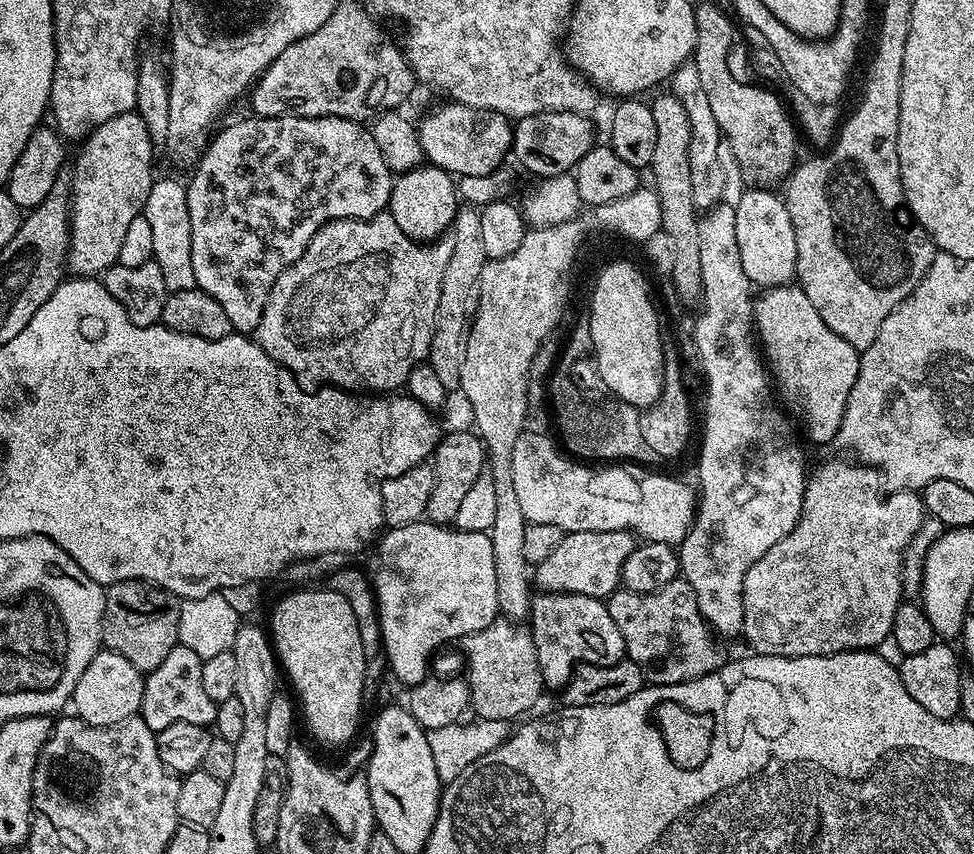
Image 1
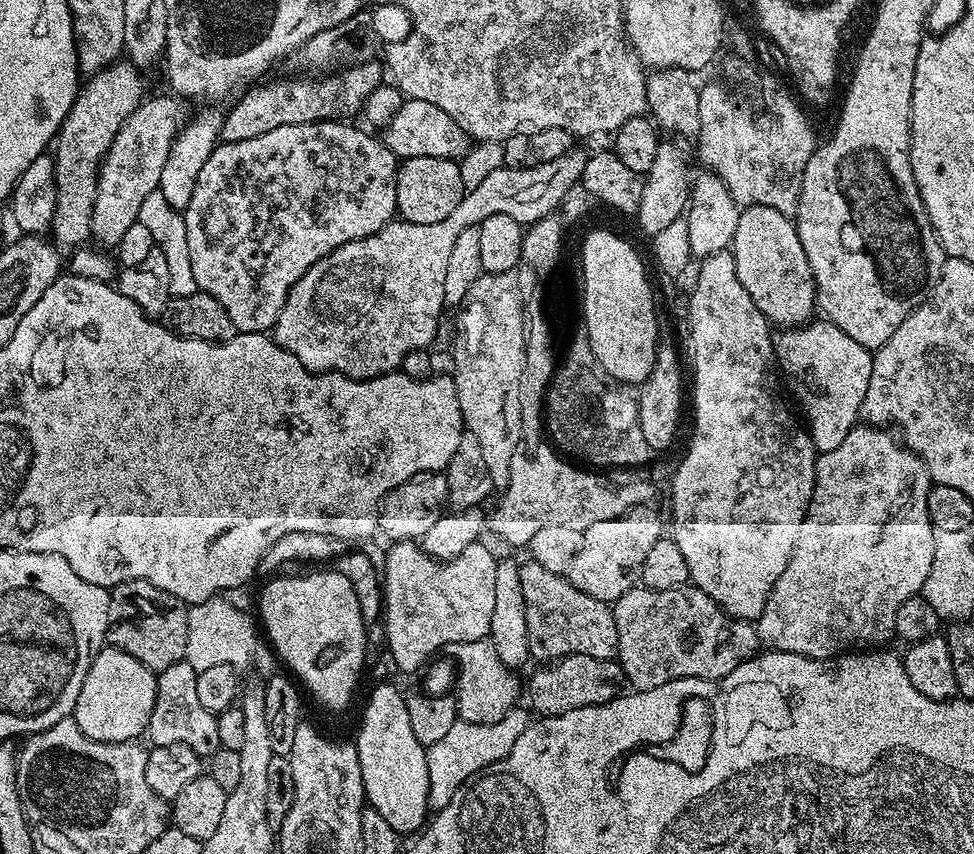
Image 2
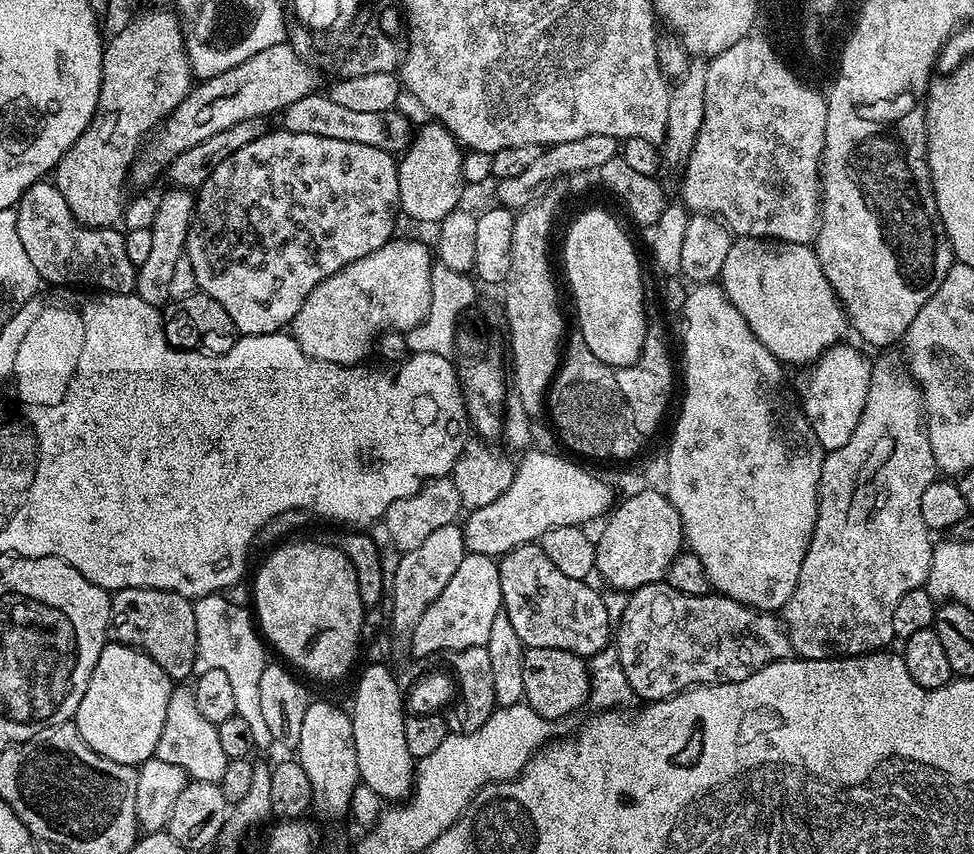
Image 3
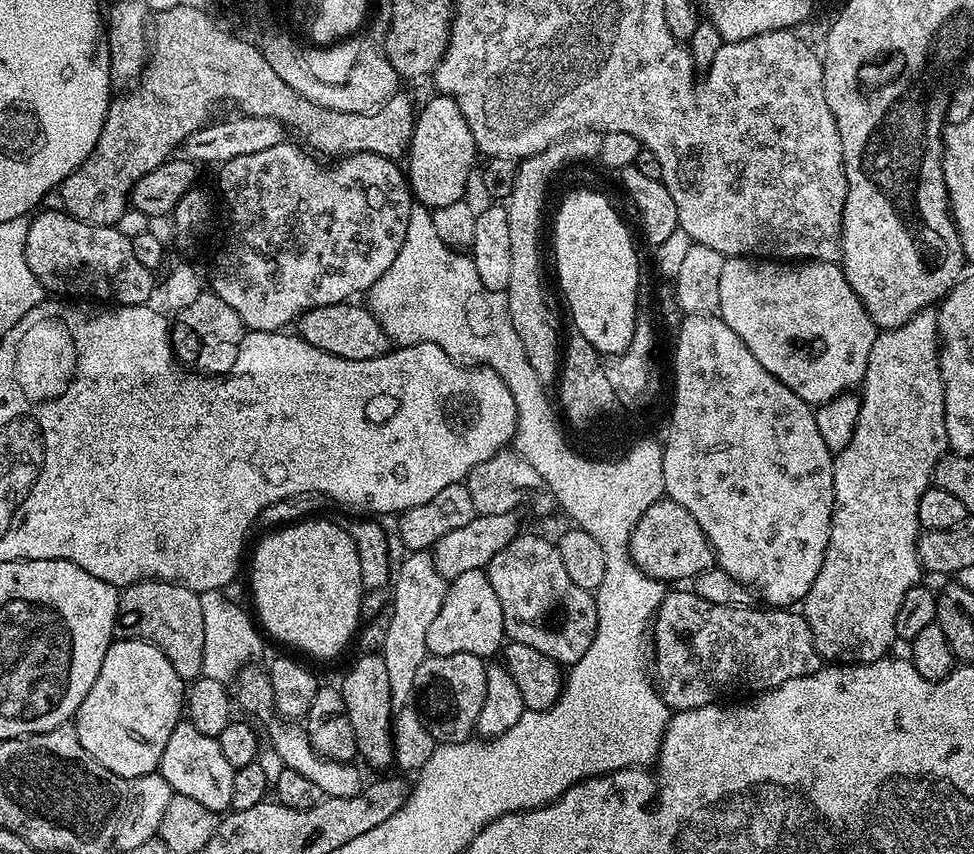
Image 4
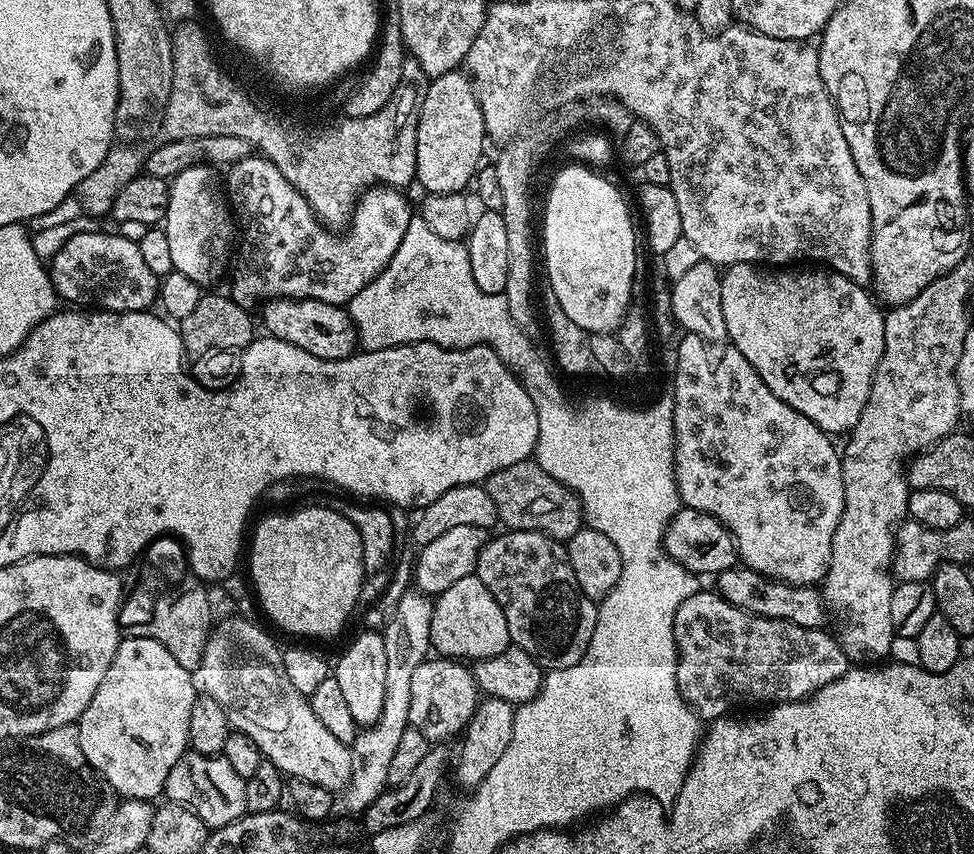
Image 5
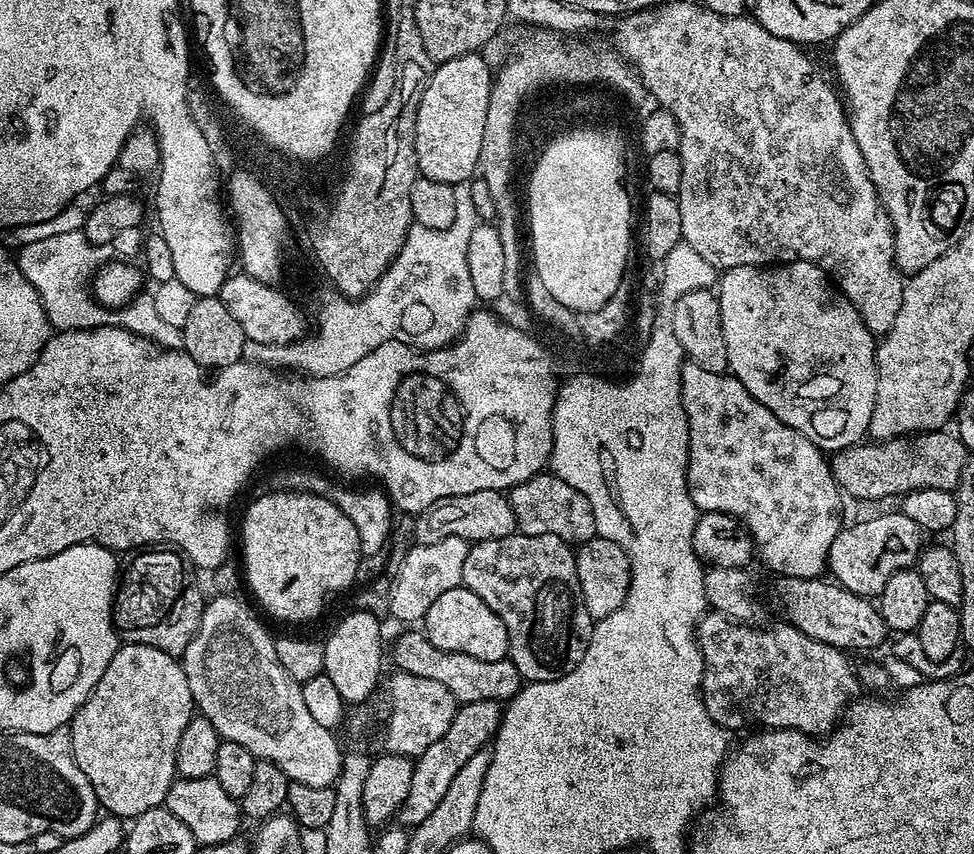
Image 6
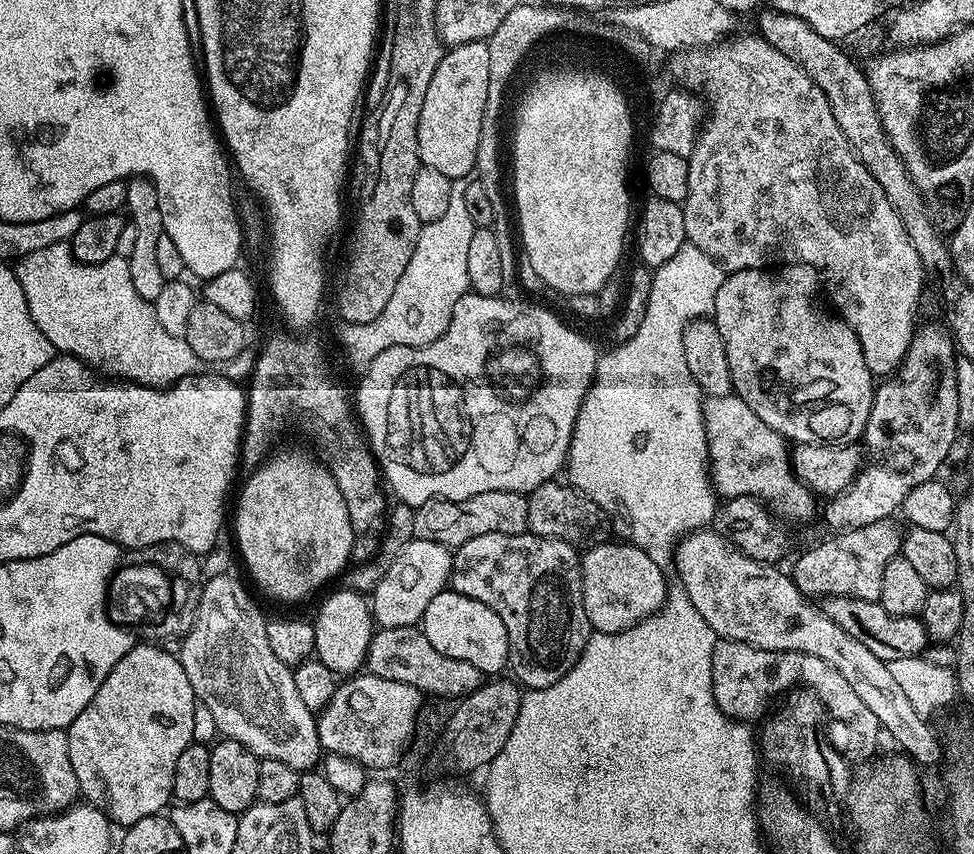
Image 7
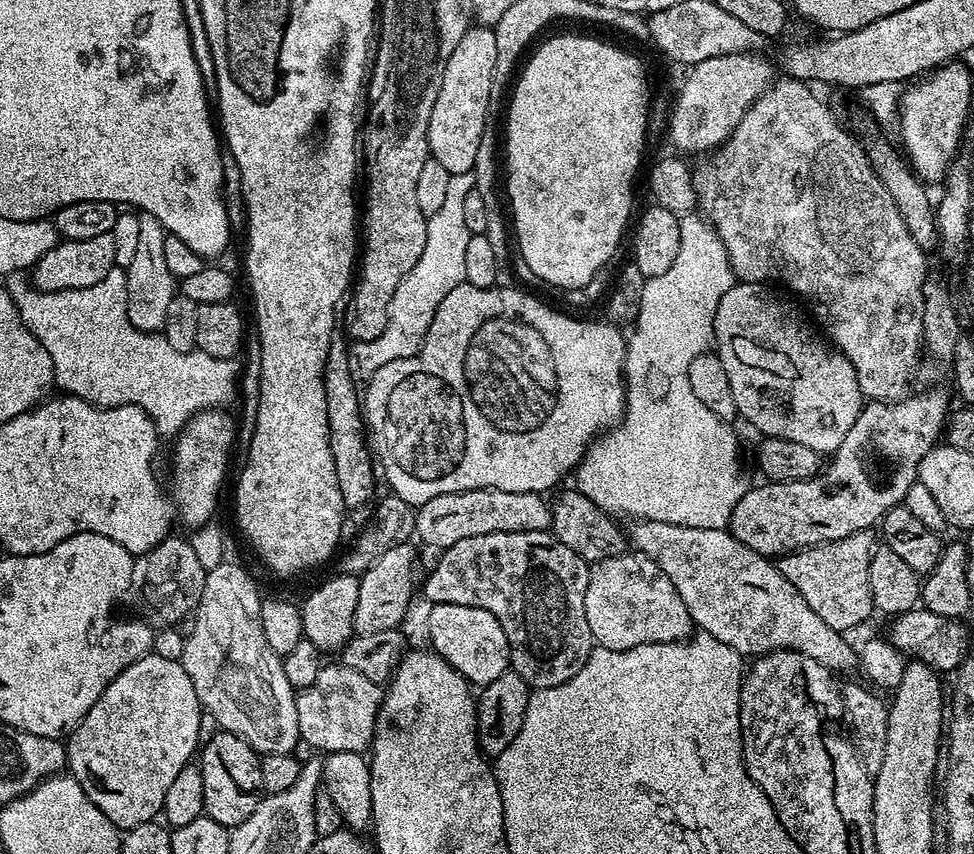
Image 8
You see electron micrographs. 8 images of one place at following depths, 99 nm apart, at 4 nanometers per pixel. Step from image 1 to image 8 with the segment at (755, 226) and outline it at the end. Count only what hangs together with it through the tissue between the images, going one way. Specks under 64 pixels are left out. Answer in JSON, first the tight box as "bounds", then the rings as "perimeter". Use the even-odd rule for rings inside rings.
{"bounds":[714,283,866,454],"perimeter":[[[733,283],[732,288],[726,290],[726,294],[722,294],[722,302],[718,302],[718,310],[714,318],[714,348],[720,357],[722,366],[726,366],[726,379],[730,382],[730,394],[734,394],[737,413],[741,417],[745,416],[758,431],[764,432],[760,434],[765,437],[777,436],[778,438],[786,438],[790,442],[802,442],[802,446],[810,446],[810,450],[821,454],[831,454],[842,442],[842,438],[846,438],[850,426],[854,426],[866,400],[865,396],[860,393],[858,378],[854,374],[854,366],[850,366],[850,362],[841,354],[839,348],[829,343],[827,339],[821,338],[819,340],[812,333],[813,325],[811,323],[809,323],[810,325],[803,324],[782,301],[775,300],[770,293],[764,291],[768,290],[763,284]]]}

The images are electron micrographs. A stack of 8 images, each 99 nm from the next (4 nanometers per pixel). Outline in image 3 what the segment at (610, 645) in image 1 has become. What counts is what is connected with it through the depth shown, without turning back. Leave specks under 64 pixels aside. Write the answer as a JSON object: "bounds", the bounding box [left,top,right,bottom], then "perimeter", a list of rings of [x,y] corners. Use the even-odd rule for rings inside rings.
{"bounds":[498,543,610,658],"perimeter":[[[539,543],[519,544],[514,550],[510,550],[499,557],[498,563],[500,565],[500,585],[502,586],[502,610],[510,618],[510,624],[514,626],[514,634],[518,634],[518,638],[523,642],[525,648],[553,648],[554,650],[566,650],[585,658],[591,658],[597,656],[603,648],[609,647],[610,621],[608,611],[604,605],[603,595],[599,591],[596,593],[591,588],[591,583],[575,580],[574,578],[566,578],[566,574],[562,574],[562,570],[558,570],[558,566],[554,566],[554,562],[550,562],[550,558],[546,558],[546,550],[542,550]]]}

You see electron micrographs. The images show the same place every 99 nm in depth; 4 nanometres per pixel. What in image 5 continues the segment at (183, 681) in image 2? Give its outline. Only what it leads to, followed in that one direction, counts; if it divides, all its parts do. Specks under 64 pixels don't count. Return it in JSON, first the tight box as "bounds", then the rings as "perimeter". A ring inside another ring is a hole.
{"bounds":[163,750,248,830],"perimeter":[[[189,750],[184,753],[182,758],[178,758],[178,762],[174,762],[174,766],[170,766],[170,774],[166,774],[163,795],[173,804],[181,804],[190,810],[194,810],[194,814],[198,814],[198,818],[202,818],[202,822],[209,830],[215,830],[234,822],[248,812],[244,782],[241,776],[234,774],[234,770],[230,767],[230,762],[226,762],[226,758],[222,754],[218,756],[203,756]]]}

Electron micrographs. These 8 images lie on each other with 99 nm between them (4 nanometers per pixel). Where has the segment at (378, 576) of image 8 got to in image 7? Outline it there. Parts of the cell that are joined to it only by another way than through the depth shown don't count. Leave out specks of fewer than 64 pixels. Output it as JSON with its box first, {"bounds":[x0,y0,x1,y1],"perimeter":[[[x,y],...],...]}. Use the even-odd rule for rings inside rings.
{"bounds":[370,539,453,628],"perimeter":[[[414,539],[406,542],[394,558],[390,570],[370,593],[373,621],[380,628],[416,626],[423,621],[426,606],[430,606],[437,594],[445,591],[452,578],[453,549],[429,540]]]}

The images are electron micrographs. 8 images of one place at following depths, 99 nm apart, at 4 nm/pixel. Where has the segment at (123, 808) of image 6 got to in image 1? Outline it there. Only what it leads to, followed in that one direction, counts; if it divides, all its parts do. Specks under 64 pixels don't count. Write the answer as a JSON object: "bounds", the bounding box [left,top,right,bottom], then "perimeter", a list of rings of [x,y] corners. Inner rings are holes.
{"bounds":[70,650,145,726],"perimeter":[[[101,650],[82,670],[82,678],[78,678],[78,686],[74,686],[74,694],[70,701],[75,715],[90,726],[114,726],[118,722],[128,720],[137,715],[142,706],[142,690],[145,673],[140,672],[131,662],[126,662],[122,654]]]}

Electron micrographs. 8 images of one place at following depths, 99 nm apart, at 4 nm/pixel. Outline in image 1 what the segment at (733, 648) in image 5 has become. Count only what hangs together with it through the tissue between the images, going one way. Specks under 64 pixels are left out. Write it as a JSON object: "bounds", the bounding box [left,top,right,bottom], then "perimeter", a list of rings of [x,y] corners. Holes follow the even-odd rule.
{"bounds":[607,578,726,684],"perimeter":[[[677,578],[662,586],[657,592],[629,592],[617,590],[607,597],[608,613],[618,626],[624,639],[627,659],[634,661],[644,672],[645,681],[652,684],[677,684],[683,680],[702,678],[717,670],[726,662],[726,655],[720,649],[717,639],[698,610],[698,598],[683,578]]]}

